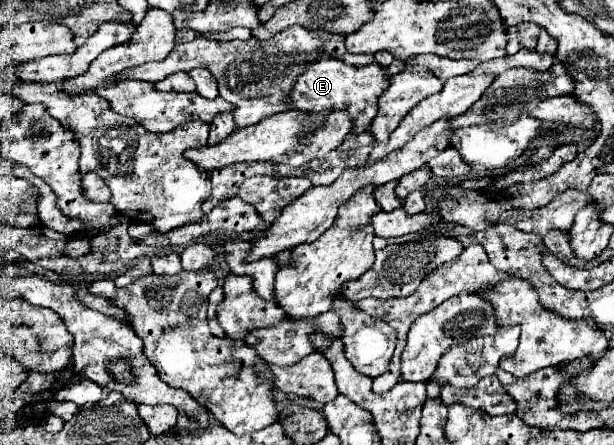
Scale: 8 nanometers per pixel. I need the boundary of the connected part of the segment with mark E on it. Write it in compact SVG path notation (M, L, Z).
M321 57L297 79L297 83L291 89L293 93L289 93L289 97L293 97L293 109L307 111L313 117L321 117L321 119L325 119L329 115L329 111L347 109L355 123L353 131L363 133L363 131L367 131L369 119L375 117L377 97L387 87L389 87L389 75L377 63L371 63L365 67L353 67L339 59Z

